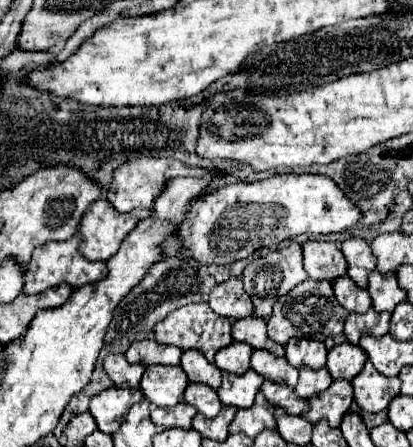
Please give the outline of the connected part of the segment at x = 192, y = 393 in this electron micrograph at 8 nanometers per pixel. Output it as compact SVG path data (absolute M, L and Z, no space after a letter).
M188 384L184 392L184 402L194 406L206 418L214 418L222 410L222 402L218 400L216 390L206 384Z

